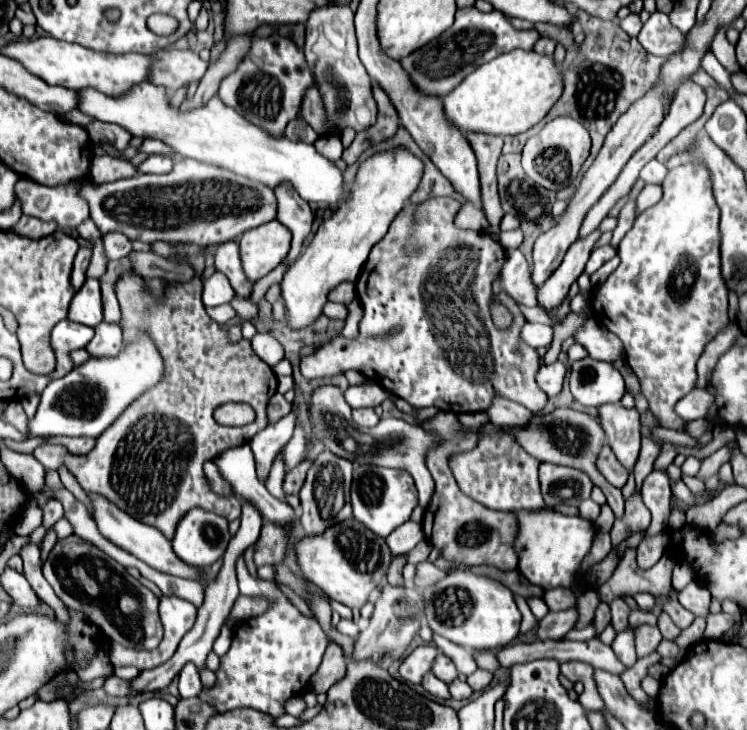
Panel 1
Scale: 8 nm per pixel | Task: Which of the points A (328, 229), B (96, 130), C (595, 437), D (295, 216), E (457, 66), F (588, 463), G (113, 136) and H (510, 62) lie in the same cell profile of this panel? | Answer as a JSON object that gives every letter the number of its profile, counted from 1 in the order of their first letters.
{"A":1,"B":2,"C":3,"D":4,"E":5,"F":3,"G":2,"H":6}

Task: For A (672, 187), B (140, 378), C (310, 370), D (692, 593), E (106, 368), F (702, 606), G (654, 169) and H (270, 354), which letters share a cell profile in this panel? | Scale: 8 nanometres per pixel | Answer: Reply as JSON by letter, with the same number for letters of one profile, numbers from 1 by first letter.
{"A":1,"B":2,"C":3,"D":4,"E":2,"F":4,"G":5,"H":6}

